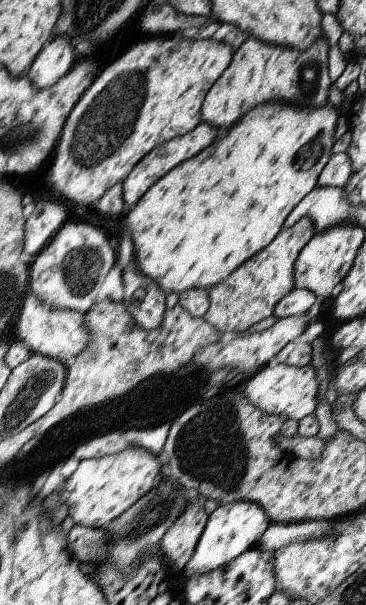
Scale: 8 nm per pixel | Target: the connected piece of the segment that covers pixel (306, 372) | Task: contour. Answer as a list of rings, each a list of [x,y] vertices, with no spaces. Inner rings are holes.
[[[279,363],[270,368],[264,365],[246,379],[245,393],[248,400],[266,414],[286,414],[299,421],[316,410],[318,382],[312,365],[287,365]]]

